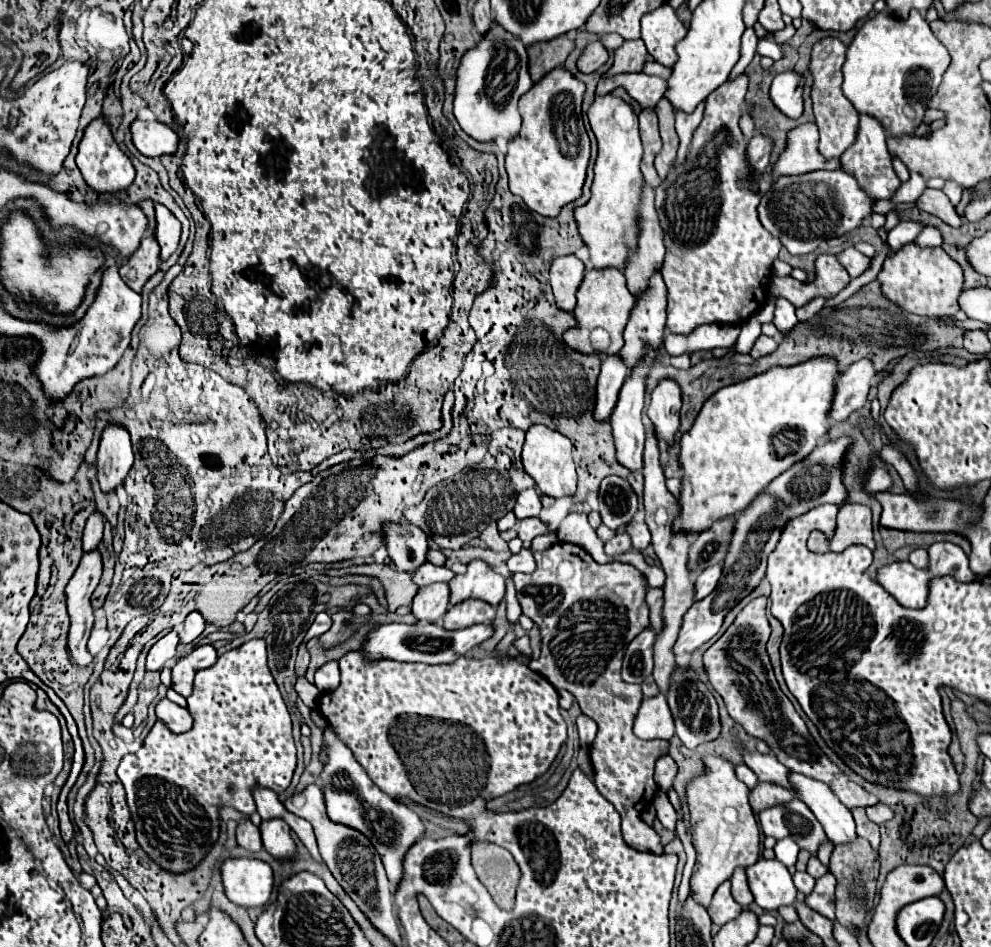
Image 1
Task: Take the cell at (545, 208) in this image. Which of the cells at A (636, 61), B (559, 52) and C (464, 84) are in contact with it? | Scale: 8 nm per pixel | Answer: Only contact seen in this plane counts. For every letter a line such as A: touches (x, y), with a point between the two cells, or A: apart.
A: apart
B: touches (549, 71)
C: touches (520, 113)

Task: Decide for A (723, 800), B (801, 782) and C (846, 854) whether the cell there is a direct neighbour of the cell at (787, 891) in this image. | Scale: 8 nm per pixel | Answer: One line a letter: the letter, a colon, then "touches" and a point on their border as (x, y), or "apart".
A: touches (752, 863)
B: apart
C: apart

